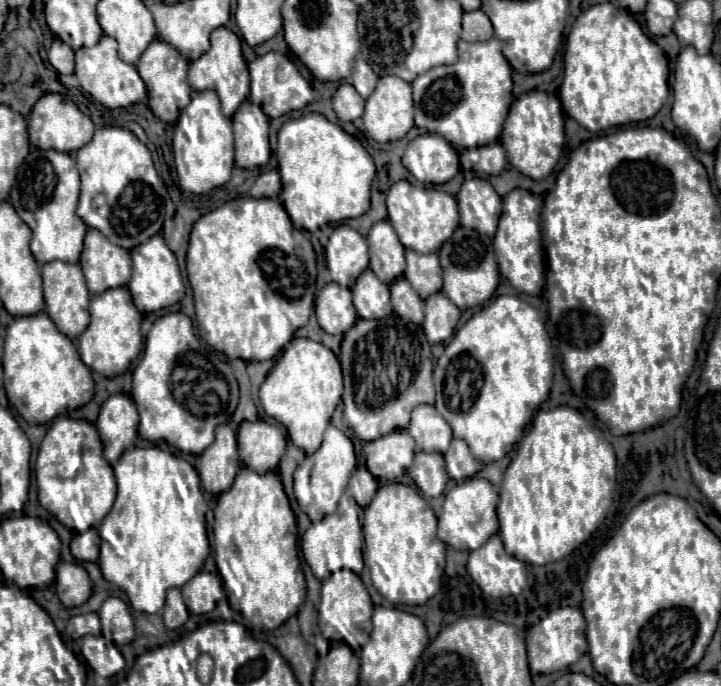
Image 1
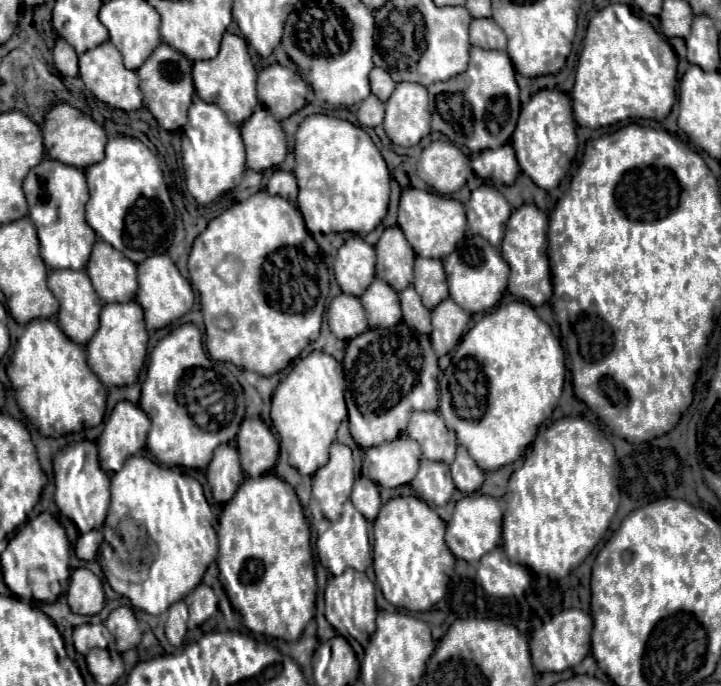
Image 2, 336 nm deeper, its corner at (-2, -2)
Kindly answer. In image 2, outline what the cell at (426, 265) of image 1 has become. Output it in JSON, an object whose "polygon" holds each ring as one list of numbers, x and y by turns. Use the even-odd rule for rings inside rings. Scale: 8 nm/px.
{"polygon":[[416,257,414,289,420,293,428,309,434,309,440,301,444,301,448,297,448,287,446,287,446,273,442,269,442,261]]}

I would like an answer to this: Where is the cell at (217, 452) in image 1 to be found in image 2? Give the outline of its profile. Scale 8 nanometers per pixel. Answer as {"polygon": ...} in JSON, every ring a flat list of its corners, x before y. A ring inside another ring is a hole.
{"polygon":[[224,443,214,449,214,457,206,469,206,479,218,503,232,499,232,493,236,493,238,485,244,481,238,453,232,443]]}

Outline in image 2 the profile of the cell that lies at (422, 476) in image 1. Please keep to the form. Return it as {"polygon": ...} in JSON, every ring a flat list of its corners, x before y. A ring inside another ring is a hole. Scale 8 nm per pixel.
{"polygon":[[420,461,420,471,412,479,412,489,422,495,426,503,446,505,454,493,454,483,450,477,450,467,440,461]]}

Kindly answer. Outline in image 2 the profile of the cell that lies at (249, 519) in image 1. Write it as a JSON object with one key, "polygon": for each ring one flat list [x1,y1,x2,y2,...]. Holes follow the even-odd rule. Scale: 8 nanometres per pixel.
{"polygon":[[268,473,258,479,246,479,232,501,223,506,218,529,218,569,222,583,233,608,240,613,244,625,254,633,262,633,296,641,314,617,316,603,316,575,310,547,310,529,296,497,296,491,278,475]]}

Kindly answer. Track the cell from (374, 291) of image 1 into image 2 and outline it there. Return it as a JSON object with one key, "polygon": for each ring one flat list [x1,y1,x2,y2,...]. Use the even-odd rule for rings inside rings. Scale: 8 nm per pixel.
{"polygon":[[374,279,360,299,370,327,392,327,402,319,398,293,380,279]]}

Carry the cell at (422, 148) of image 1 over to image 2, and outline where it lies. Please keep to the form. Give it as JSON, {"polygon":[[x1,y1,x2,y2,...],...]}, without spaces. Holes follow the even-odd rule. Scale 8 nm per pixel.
{"polygon":[[432,141,418,161,418,177,442,195,458,191,470,173,468,157,446,141]]}

